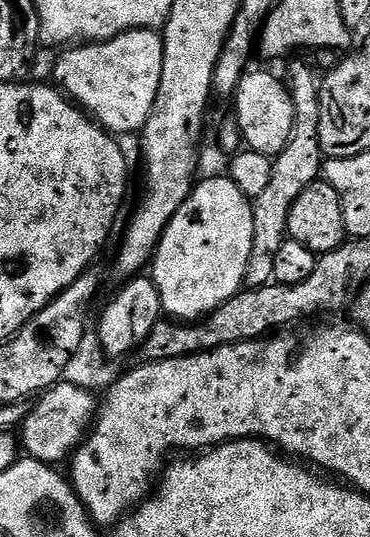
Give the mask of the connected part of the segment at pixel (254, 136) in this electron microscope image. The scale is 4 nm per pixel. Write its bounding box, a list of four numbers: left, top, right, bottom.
[235,72,295,158]

